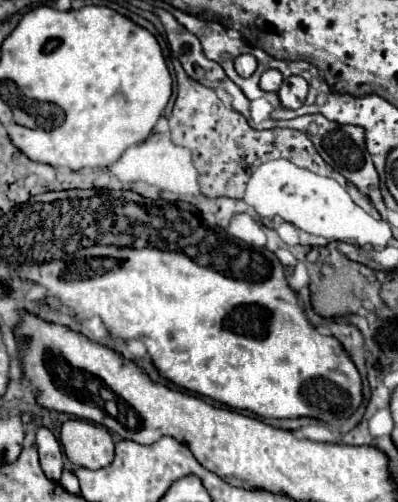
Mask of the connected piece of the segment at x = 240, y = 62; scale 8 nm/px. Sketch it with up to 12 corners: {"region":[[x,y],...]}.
{"region":[[254,55],[236,57],[234,67],[242,77],[256,71]]}

